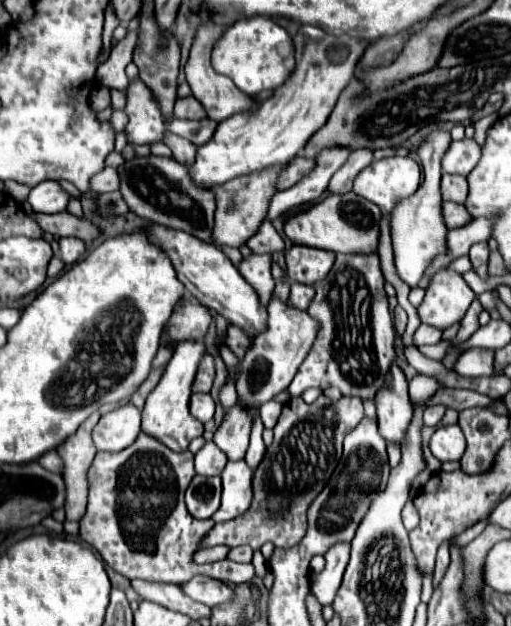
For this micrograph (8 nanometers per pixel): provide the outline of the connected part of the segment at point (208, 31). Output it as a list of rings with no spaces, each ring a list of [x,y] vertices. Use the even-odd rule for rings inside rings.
[[[200,26],[198,34],[196,34],[196,42],[192,44],[192,50],[190,50],[190,58],[186,62],[186,80],[192,88],[192,94],[200,100],[206,114],[216,122],[222,122],[236,112],[254,112],[260,106],[260,102],[242,94],[230,78],[220,76],[212,70],[212,66],[210,66],[210,46],[214,46],[214,42],[222,36],[222,32],[224,30],[218,30],[216,26]]]

